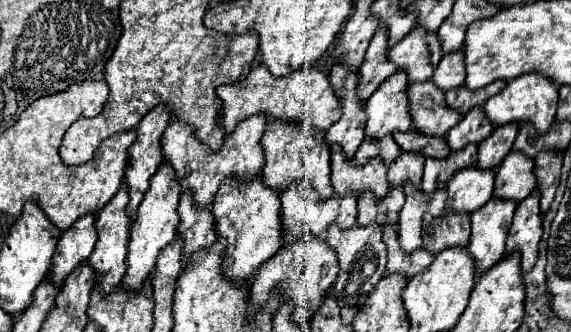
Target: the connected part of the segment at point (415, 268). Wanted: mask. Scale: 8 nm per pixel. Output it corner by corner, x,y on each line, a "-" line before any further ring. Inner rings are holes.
388,228
384,232
384,244
388,246
388,264
386,264
386,274
406,274
410,280
414,274
420,274
422,270
426,270
434,256
420,248
412,254
404,254
400,250
400,242
398,242
398,232
394,232
392,228

